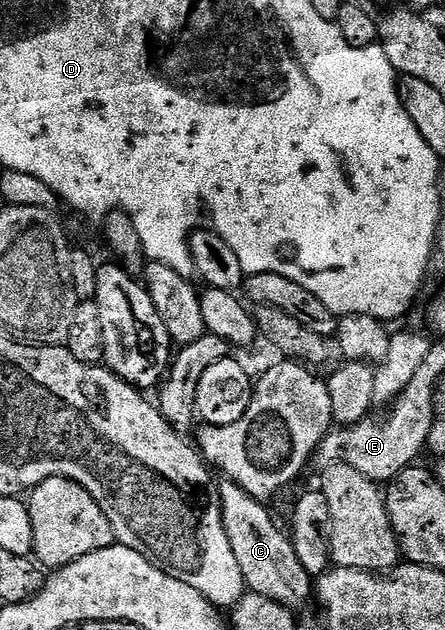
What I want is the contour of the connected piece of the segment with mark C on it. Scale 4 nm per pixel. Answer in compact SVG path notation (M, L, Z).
M227 480L219 483L220 507L222 508L222 524L226 528L226 536L230 536L230 548L234 548L234 557L238 559L238 568L242 568L242 580L251 593L266 596L266 600L274 600L280 606L297 608L304 606L314 598L313 575L302 568L298 560L298 552L294 552L292 539L287 533L280 531L278 523L272 519L261 499L247 494L238 484Z

